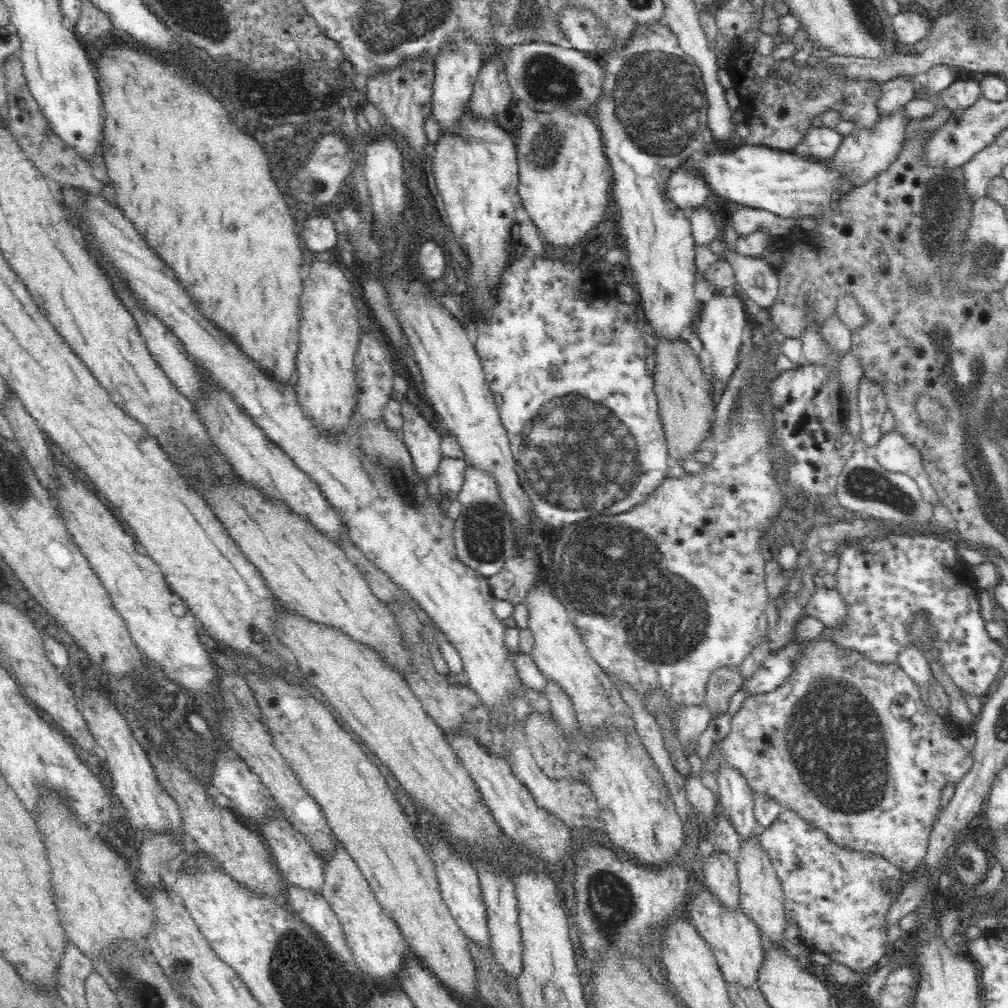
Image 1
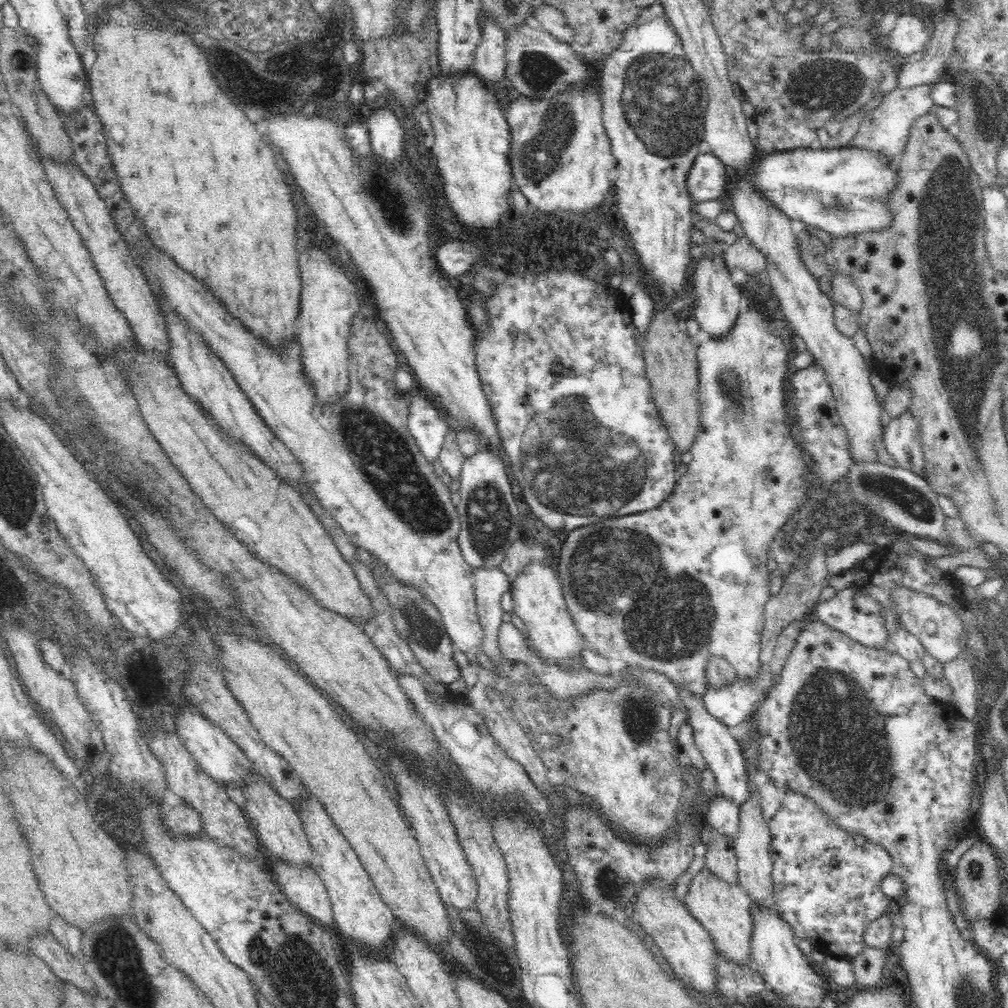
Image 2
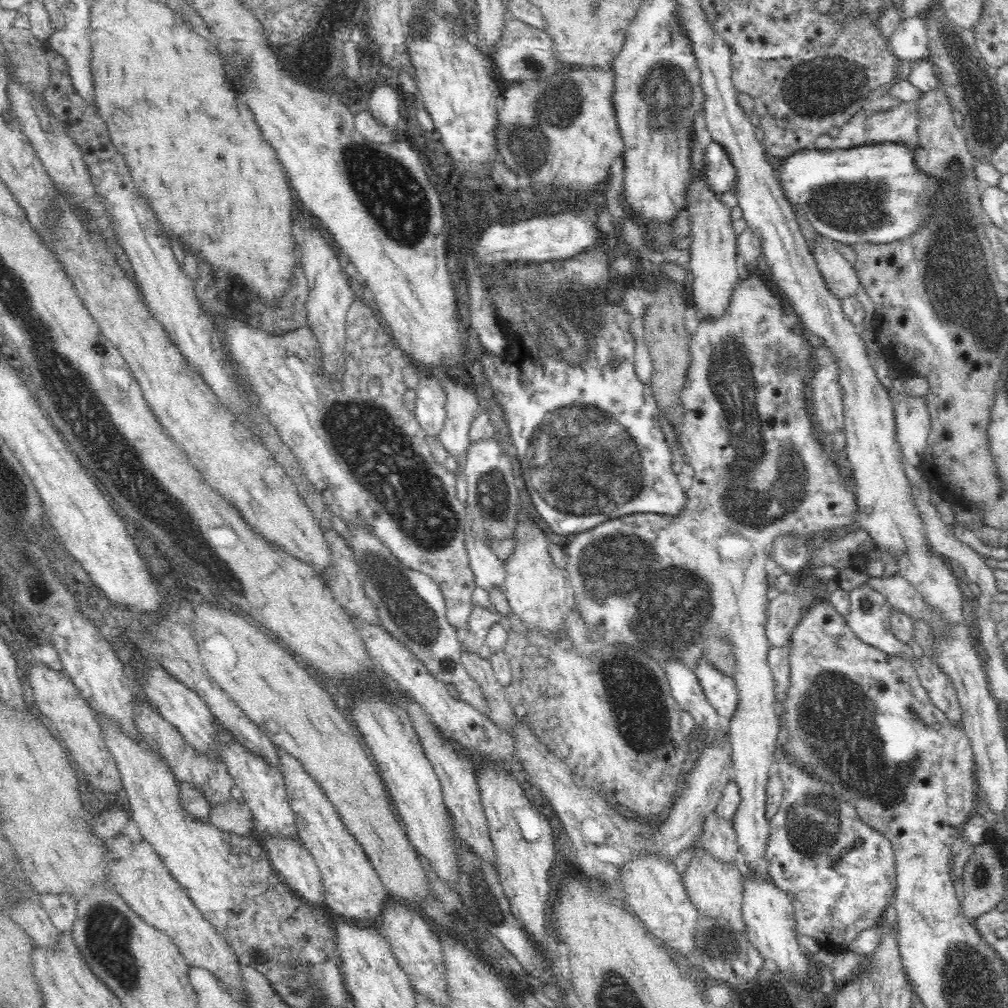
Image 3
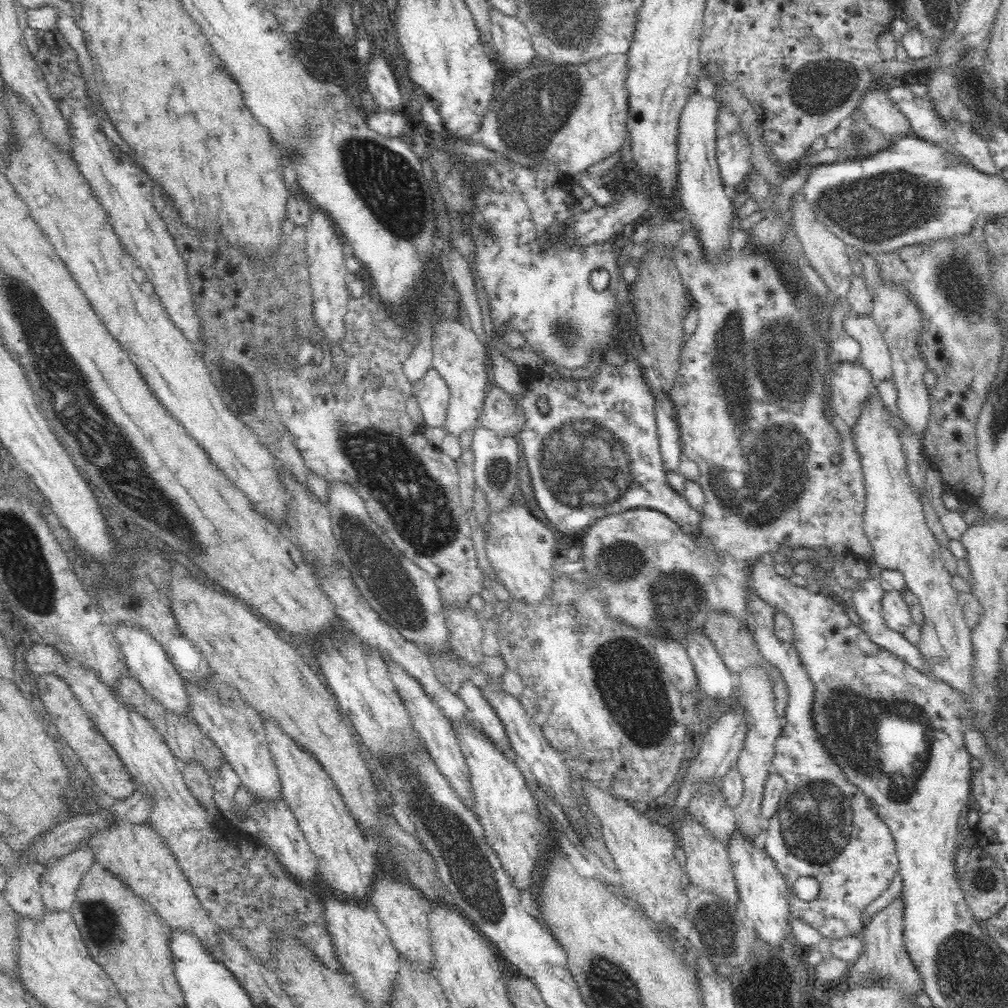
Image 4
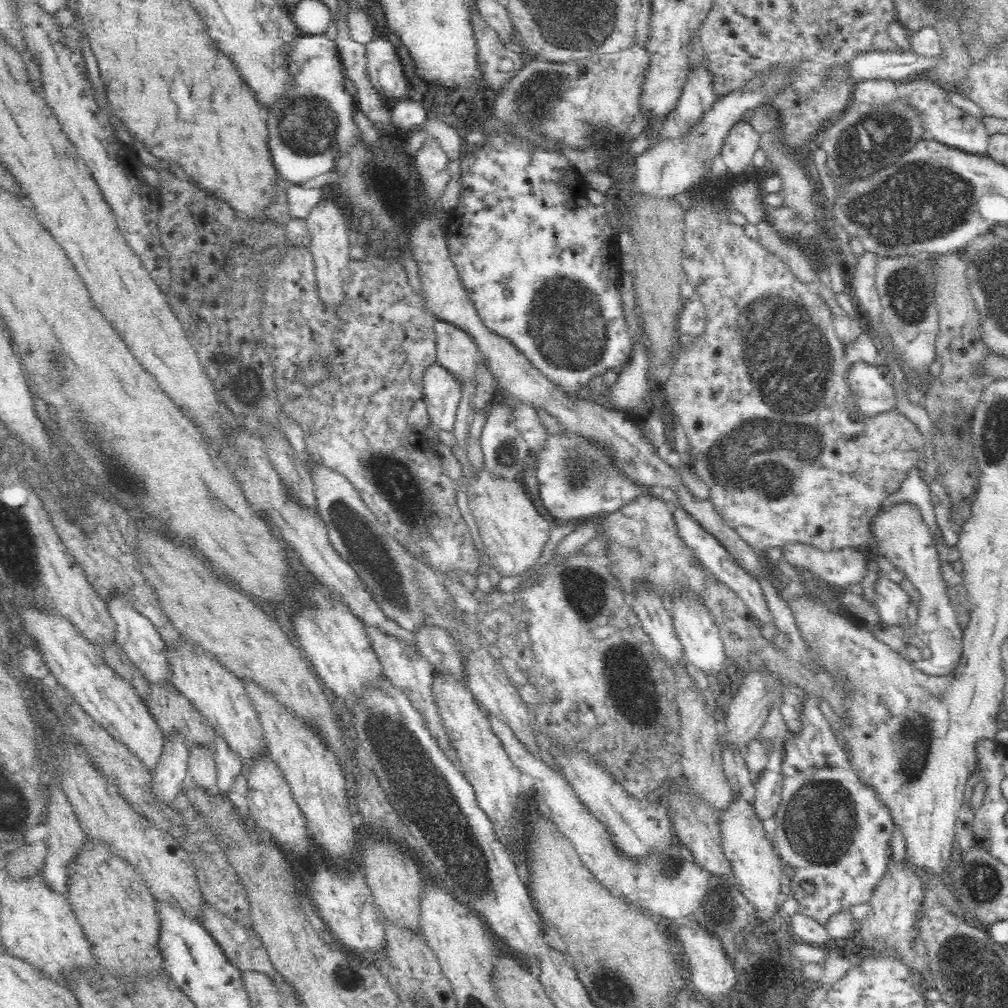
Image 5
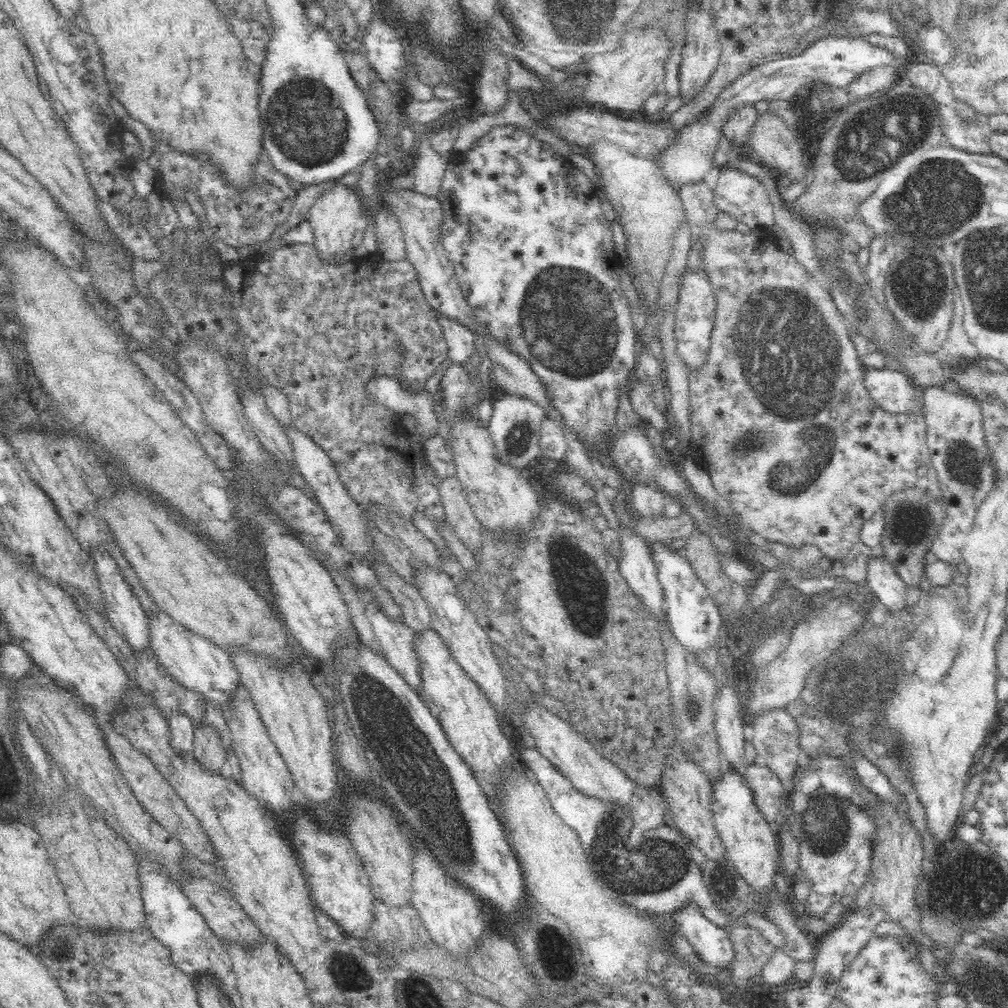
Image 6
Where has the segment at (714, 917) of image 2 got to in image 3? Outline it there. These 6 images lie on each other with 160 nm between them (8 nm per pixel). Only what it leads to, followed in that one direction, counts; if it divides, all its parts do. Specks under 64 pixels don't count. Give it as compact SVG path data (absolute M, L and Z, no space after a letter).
M696 841L689 851L692 858L682 875L692 903L702 912L727 918L738 930L745 932L745 922L741 911L743 892L739 861L719 860L719 858L710 854L700 841Z

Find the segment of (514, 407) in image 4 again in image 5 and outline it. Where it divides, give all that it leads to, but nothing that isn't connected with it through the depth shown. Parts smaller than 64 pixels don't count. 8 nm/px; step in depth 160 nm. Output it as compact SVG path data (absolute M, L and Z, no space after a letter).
M510 399L510 401L517 404L515 414L518 422L516 422L516 425L528 441L532 454L540 454L553 435L546 429L544 422L540 420L540 416L534 408L513 399Z

